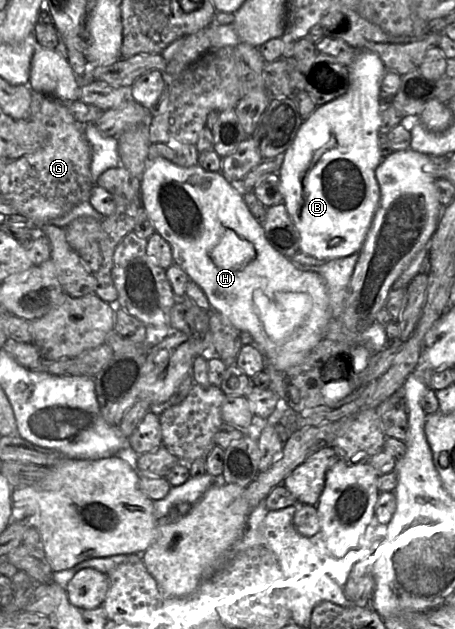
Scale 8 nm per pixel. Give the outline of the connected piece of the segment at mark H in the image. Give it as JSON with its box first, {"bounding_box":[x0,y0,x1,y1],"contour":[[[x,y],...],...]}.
{"bounding_box":[140,157,331,371],"contour":[[[158,157],[148,162],[140,182],[141,206],[147,211],[155,231],[169,243],[172,250],[173,262],[181,267],[187,273],[190,280],[194,281],[204,291],[210,303],[211,310],[227,317],[240,331],[247,331],[251,334],[253,344],[260,349],[265,357],[265,366],[267,363],[278,371],[285,371],[301,362],[325,337],[327,326],[331,320],[329,297],[322,277],[316,272],[300,270],[294,266],[289,258],[272,247],[265,236],[262,224],[249,211],[243,195],[220,171],[207,171],[199,164],[191,167],[181,167],[165,158]]]}

